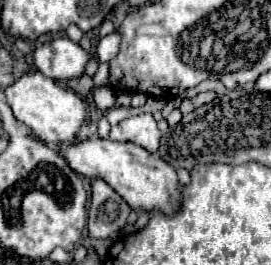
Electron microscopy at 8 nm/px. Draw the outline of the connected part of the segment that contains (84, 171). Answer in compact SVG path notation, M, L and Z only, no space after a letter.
M87 138L75 144L67 144L59 150L59 156L67 160L67 166L85 178L103 178L133 210L159 208L165 214L179 210L179 184L177 172L159 156L153 156L145 148L133 142L115 142L109 138Z

